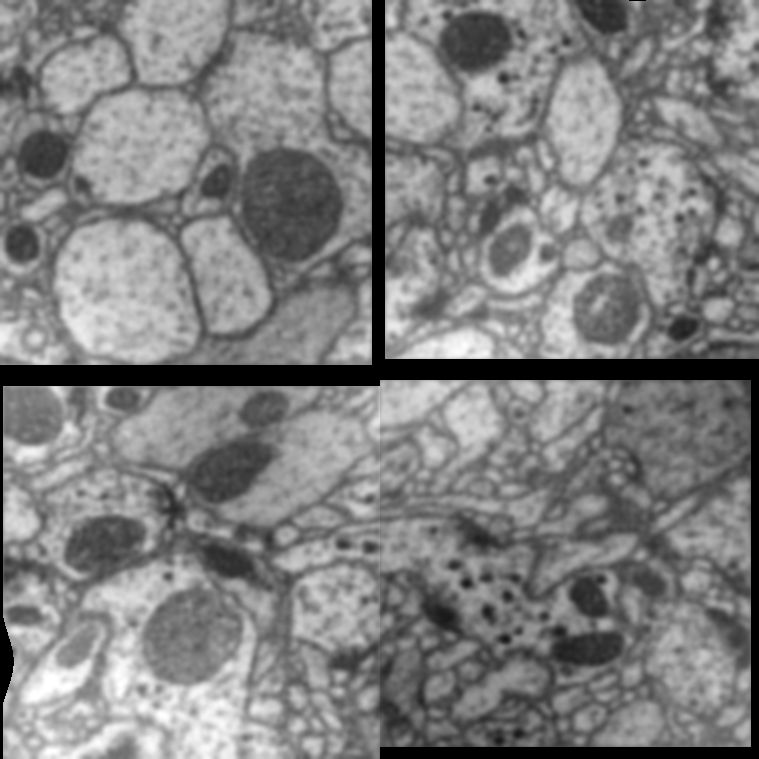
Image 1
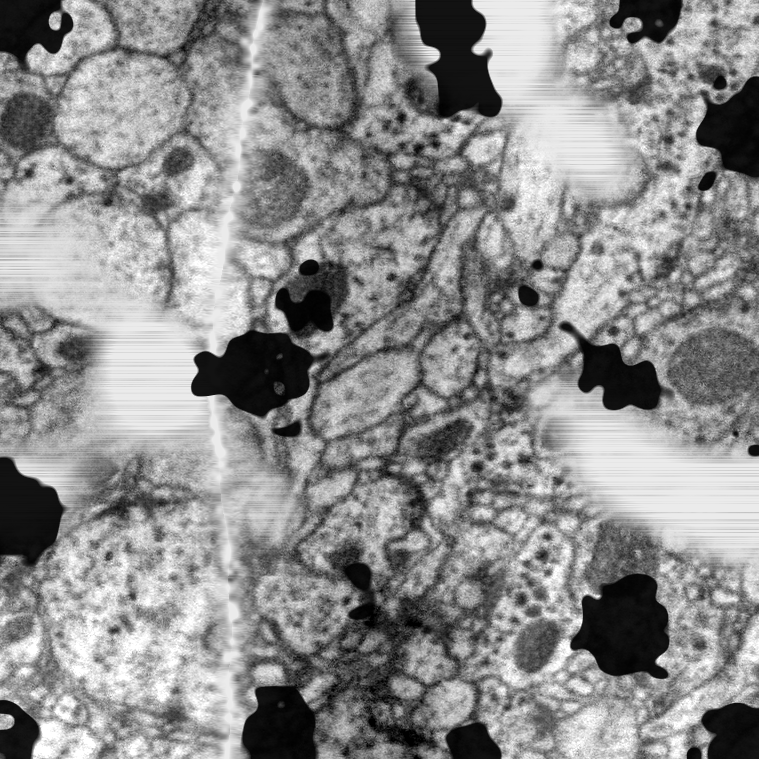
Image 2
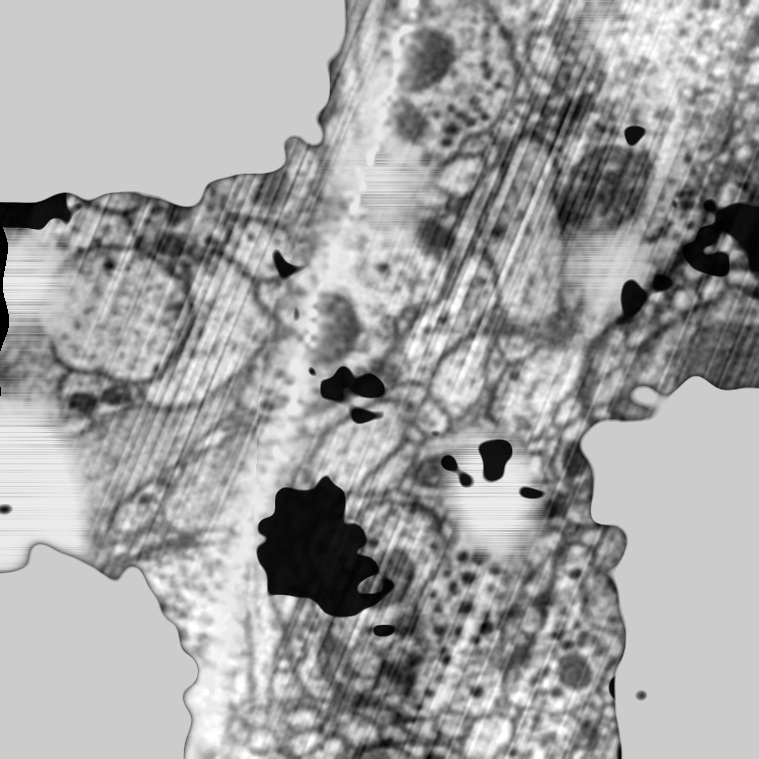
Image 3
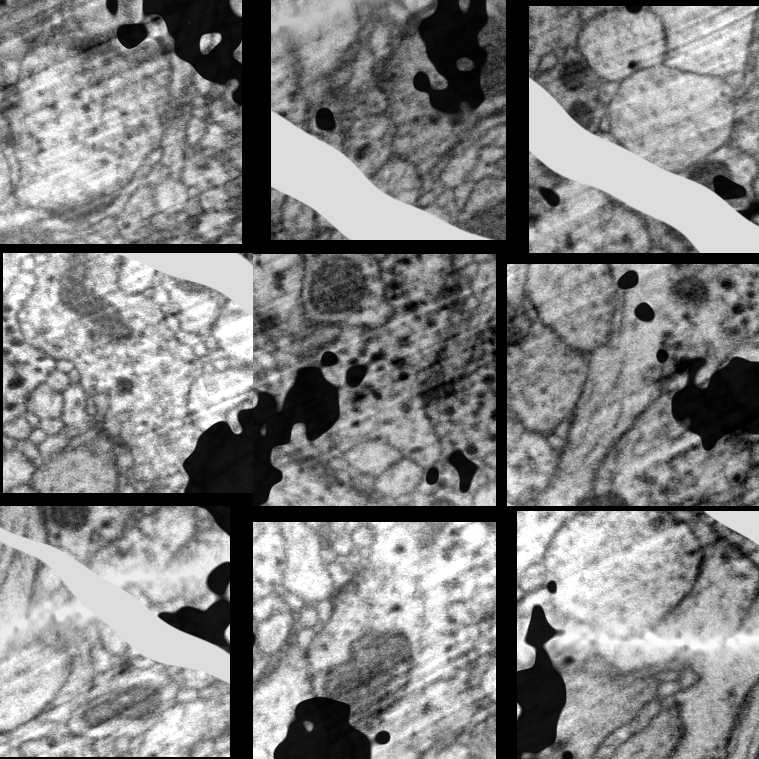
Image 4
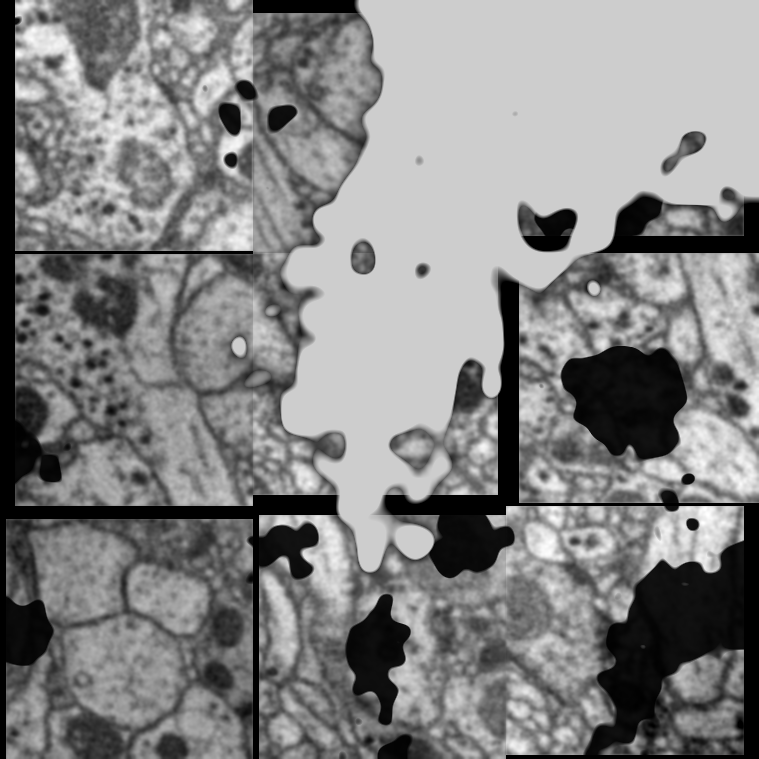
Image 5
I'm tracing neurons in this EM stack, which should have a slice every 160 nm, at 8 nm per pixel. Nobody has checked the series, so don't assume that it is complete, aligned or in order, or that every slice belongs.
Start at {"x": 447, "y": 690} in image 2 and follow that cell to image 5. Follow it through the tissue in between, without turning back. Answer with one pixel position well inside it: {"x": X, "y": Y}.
{"x": 308, "y": 478}

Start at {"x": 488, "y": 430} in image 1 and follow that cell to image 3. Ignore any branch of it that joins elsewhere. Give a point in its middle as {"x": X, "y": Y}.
{"x": 457, "y": 381}

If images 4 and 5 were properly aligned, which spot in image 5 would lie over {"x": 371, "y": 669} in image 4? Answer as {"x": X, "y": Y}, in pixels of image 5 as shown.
{"x": 145, "y": 170}

